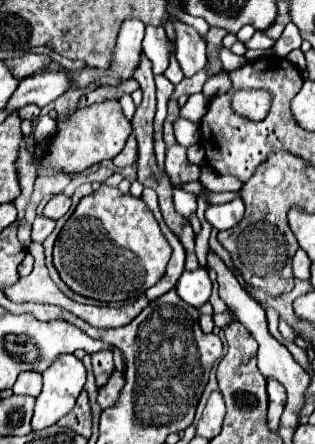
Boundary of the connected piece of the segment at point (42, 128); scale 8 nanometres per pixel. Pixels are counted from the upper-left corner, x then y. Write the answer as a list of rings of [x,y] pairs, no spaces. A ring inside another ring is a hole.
[[[43,115],[39,119],[39,123],[35,125],[35,139],[37,141],[43,141],[43,139],[51,137],[53,131],[55,131],[55,119],[51,119],[49,115]]]

